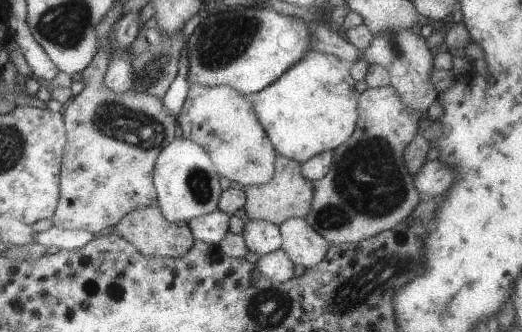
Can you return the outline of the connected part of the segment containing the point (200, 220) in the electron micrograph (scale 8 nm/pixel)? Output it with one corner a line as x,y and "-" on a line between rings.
216,209
214,212
193,218
188,226
196,241
204,241
208,244
216,244
226,236
231,215
224,214

